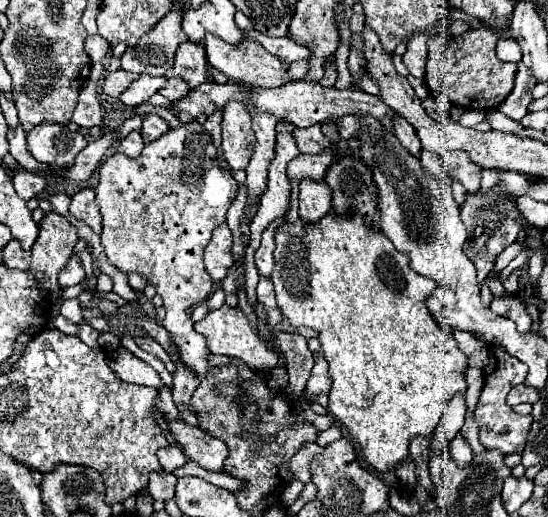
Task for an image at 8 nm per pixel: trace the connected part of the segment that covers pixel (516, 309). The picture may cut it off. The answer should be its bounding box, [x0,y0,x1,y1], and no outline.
[491,296,531,332]

